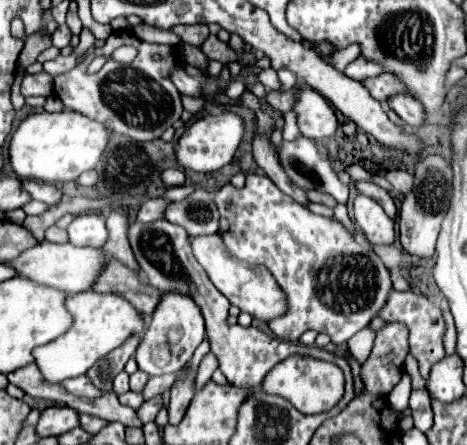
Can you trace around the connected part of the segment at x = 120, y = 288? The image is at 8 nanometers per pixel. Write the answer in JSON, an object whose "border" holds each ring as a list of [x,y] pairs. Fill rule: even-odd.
{"border":[[[110,258],[106,262],[106,266],[102,268],[100,276],[96,278],[92,290],[118,294],[118,296],[130,300],[130,304],[134,304],[134,308],[138,308],[146,316],[146,322],[150,320],[150,316],[160,300],[158,288],[144,286],[134,272],[130,272],[124,264],[120,264],[114,258]]]}

